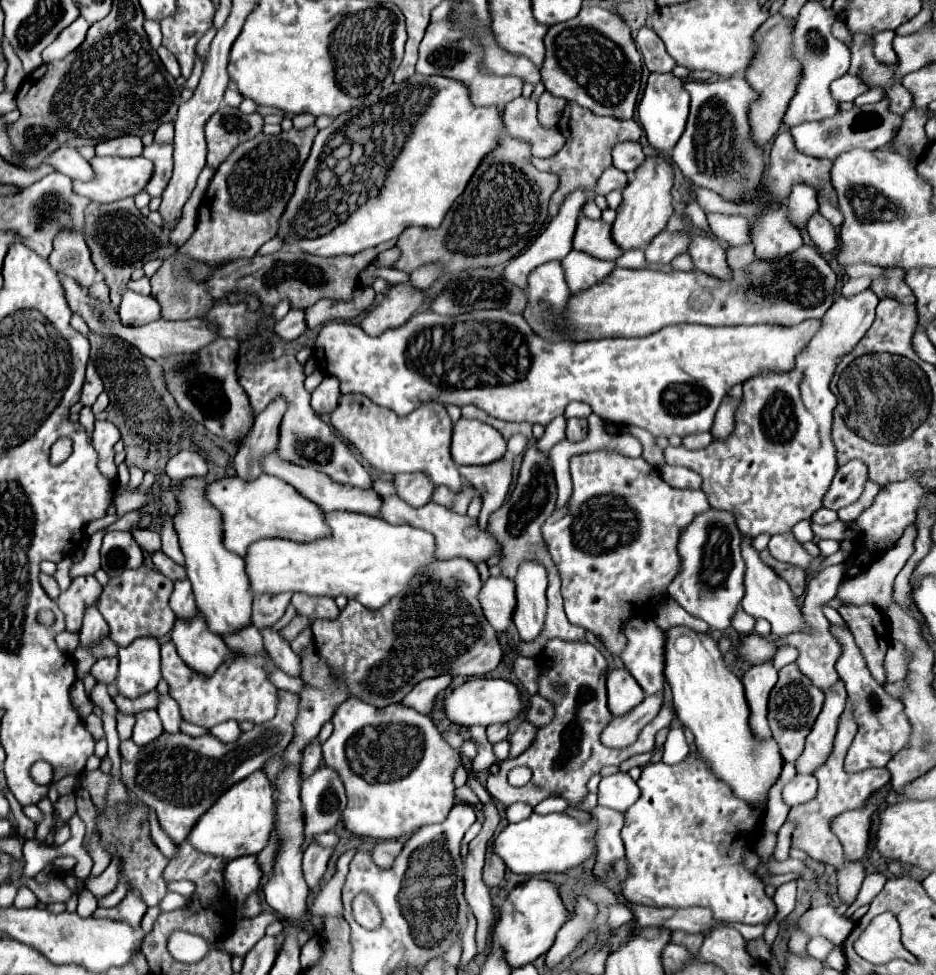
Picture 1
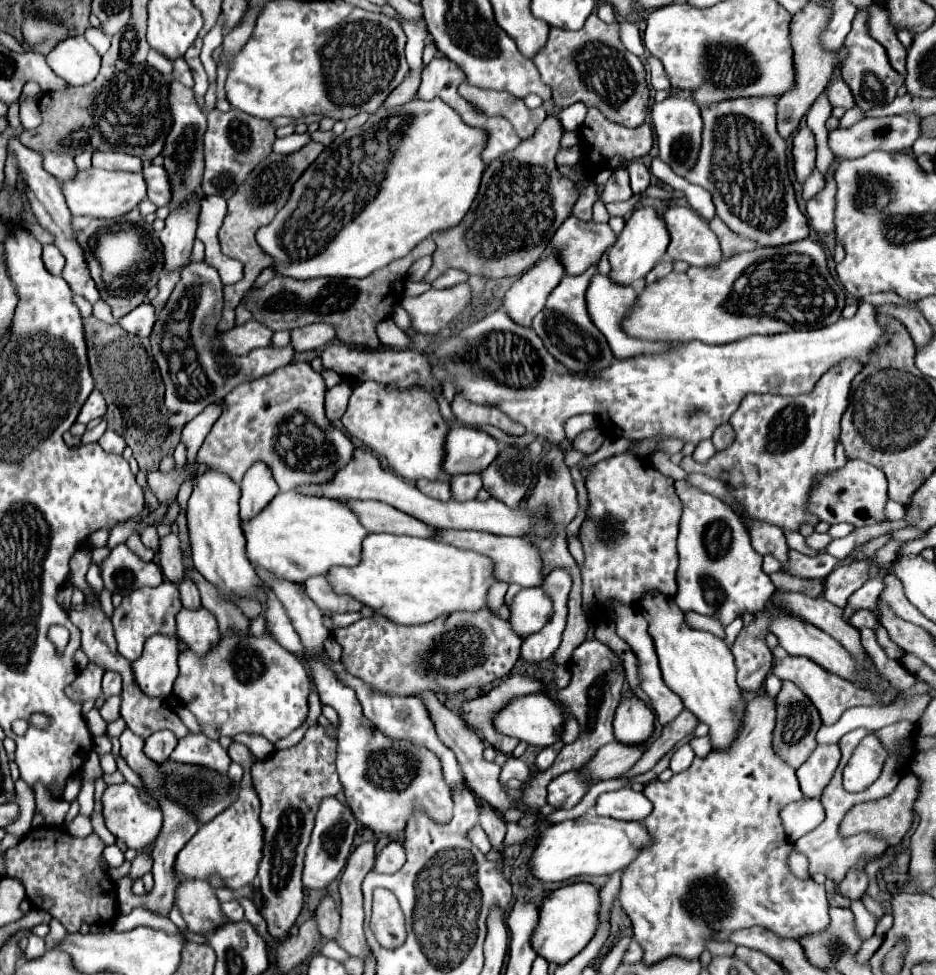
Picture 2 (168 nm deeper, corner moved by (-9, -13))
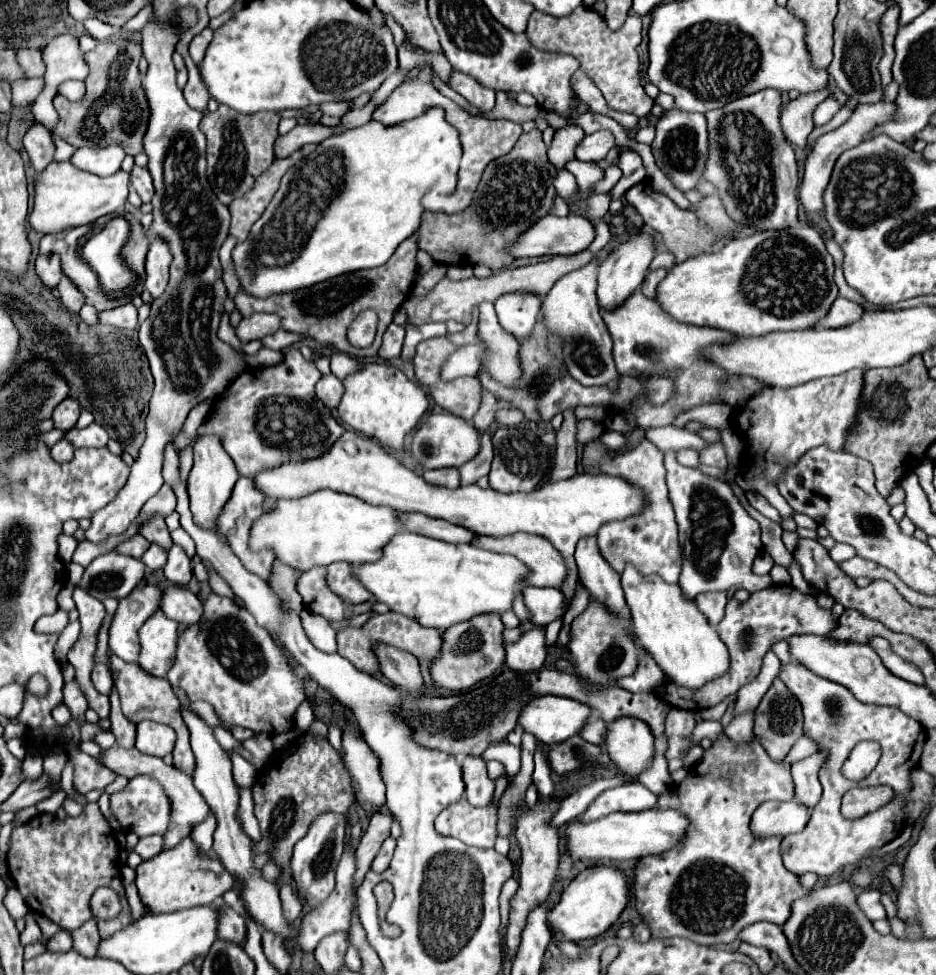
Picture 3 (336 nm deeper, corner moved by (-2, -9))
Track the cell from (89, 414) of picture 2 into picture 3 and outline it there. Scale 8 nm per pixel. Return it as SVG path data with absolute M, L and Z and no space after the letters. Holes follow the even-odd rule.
M64 399L52 413L52 421L54 421L54 427L60 429L60 431L70 431L76 421L78 421L78 415L80 415L82 407L78 401L72 401L72 399Z

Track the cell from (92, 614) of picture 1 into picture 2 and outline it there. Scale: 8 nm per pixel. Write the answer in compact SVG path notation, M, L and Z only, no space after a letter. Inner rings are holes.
M89 663L81 675L77 675L77 679L73 681L73 685L69 685L65 689L65 693L75 701L87 701L87 699L97 699L101 695L101 677L103 677L105 669L101 665Z

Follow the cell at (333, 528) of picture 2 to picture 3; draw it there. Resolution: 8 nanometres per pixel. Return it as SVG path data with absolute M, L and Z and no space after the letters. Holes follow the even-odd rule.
M322 489L300 499L276 501L276 507L254 523L250 547L254 551L268 547L282 563L300 571L308 571L314 565L326 567L336 561L354 565L378 561L382 557L384 545L400 531L404 531L404 525L396 509L370 505L358 497Z

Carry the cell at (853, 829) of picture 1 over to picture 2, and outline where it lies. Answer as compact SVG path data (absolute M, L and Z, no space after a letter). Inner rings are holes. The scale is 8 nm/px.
M907 773L897 789L883 797L883 799L877 799L877 801L871 801L871 803L859 803L851 809L851 813L847 813L839 825L839 835L843 837L849 837L849 835L859 835L859 833L871 833L875 837L883 837L889 845L899 845L903 835L907 833L907 829L911 827L911 821L913 821L913 803L919 795L919 779L913 775L913 773Z

